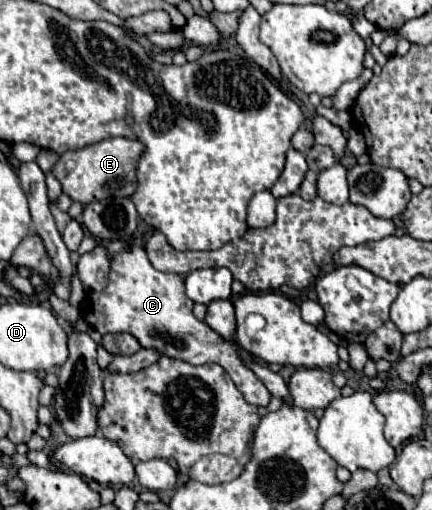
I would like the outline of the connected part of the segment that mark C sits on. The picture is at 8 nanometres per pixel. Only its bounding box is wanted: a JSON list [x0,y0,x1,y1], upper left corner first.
[80,240,272,406]

